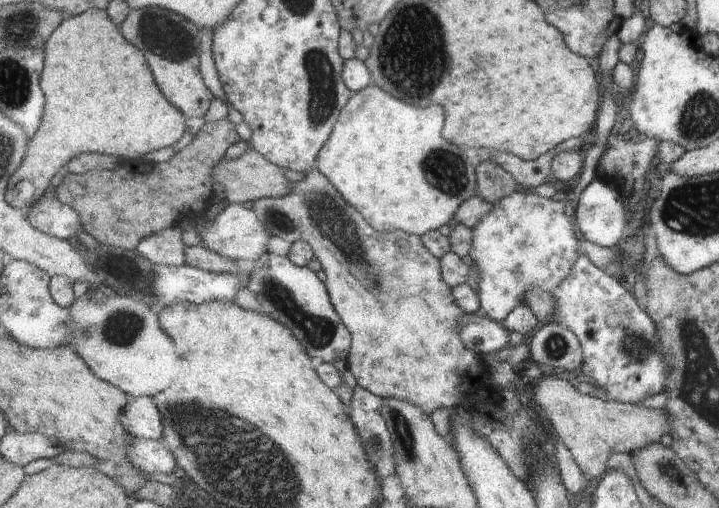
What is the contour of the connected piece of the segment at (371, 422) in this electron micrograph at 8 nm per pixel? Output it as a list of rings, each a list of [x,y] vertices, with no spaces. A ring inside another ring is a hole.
[[[357,384],[348,410],[382,482],[387,476],[396,474],[394,441],[381,414],[383,406],[383,397],[373,395]]]

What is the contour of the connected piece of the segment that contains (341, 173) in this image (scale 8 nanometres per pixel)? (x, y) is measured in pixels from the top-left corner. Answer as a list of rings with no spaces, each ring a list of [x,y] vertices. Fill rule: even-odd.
[[[372,84],[354,93],[349,100],[332,136],[321,150],[317,170],[336,187],[345,201],[355,207],[380,233],[401,230],[422,238],[429,232],[438,231],[441,226],[449,226],[460,207],[478,196],[476,160],[469,158],[463,148],[443,138],[443,126],[443,106],[417,108],[403,100],[397,100],[379,86]]]

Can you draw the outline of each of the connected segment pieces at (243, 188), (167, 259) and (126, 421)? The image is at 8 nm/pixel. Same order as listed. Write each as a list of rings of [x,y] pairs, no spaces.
[[[251,150],[234,161],[222,161],[214,173],[214,179],[223,184],[229,204],[251,205],[260,199],[279,199],[291,194],[292,182],[285,176],[285,171],[285,168],[271,163],[258,151]]]
[[[179,226],[170,227],[162,232],[146,237],[136,251],[153,265],[186,265],[186,246],[183,231]]]
[[[137,397],[135,403],[130,403],[120,417],[123,426],[129,430],[130,434],[137,438],[145,438],[153,441],[163,442],[165,426],[163,416],[157,408],[154,398]]]

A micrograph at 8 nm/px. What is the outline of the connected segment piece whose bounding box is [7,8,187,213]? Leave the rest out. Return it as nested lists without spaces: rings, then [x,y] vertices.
[[[90,9],[88,12],[65,18],[47,42],[47,66],[41,76],[41,88],[47,96],[47,112],[40,130],[33,134],[20,169],[12,177],[7,191],[7,202],[24,213],[47,194],[47,182],[79,156],[86,153],[111,154],[125,158],[123,162],[141,160],[157,150],[173,146],[187,132],[187,118],[161,92],[153,72],[147,66],[145,54],[125,40],[121,30],[107,11]]]

